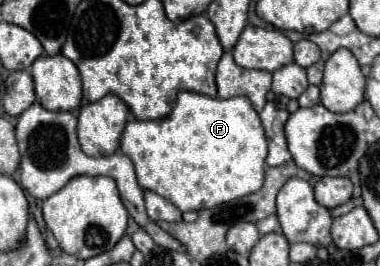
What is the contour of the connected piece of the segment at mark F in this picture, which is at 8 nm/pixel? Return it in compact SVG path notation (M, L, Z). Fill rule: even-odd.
M182 91L168 117L130 121L120 151L132 159L142 189L162 195L180 211L200 211L256 193L264 185L268 141L246 97L220 99Z

